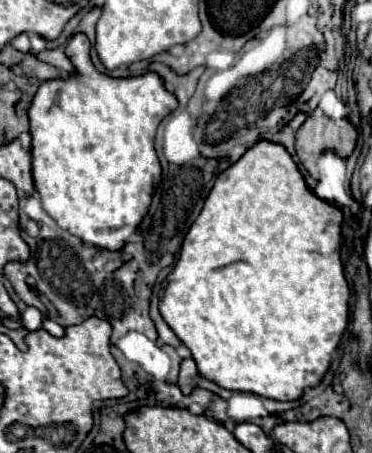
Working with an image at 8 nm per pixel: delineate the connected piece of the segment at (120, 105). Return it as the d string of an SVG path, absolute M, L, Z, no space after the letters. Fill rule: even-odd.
M76 33L66 45L68 59L76 65L76 73L68 79L44 81L28 109L32 133L32 177L42 197L42 209L58 223L60 229L80 237L84 243L118 251L136 231L152 201L154 181L160 181L162 167L154 151L154 135L164 117L176 107L176 97L166 91L156 73L142 77L114 79L94 69L90 61L90 41Z

